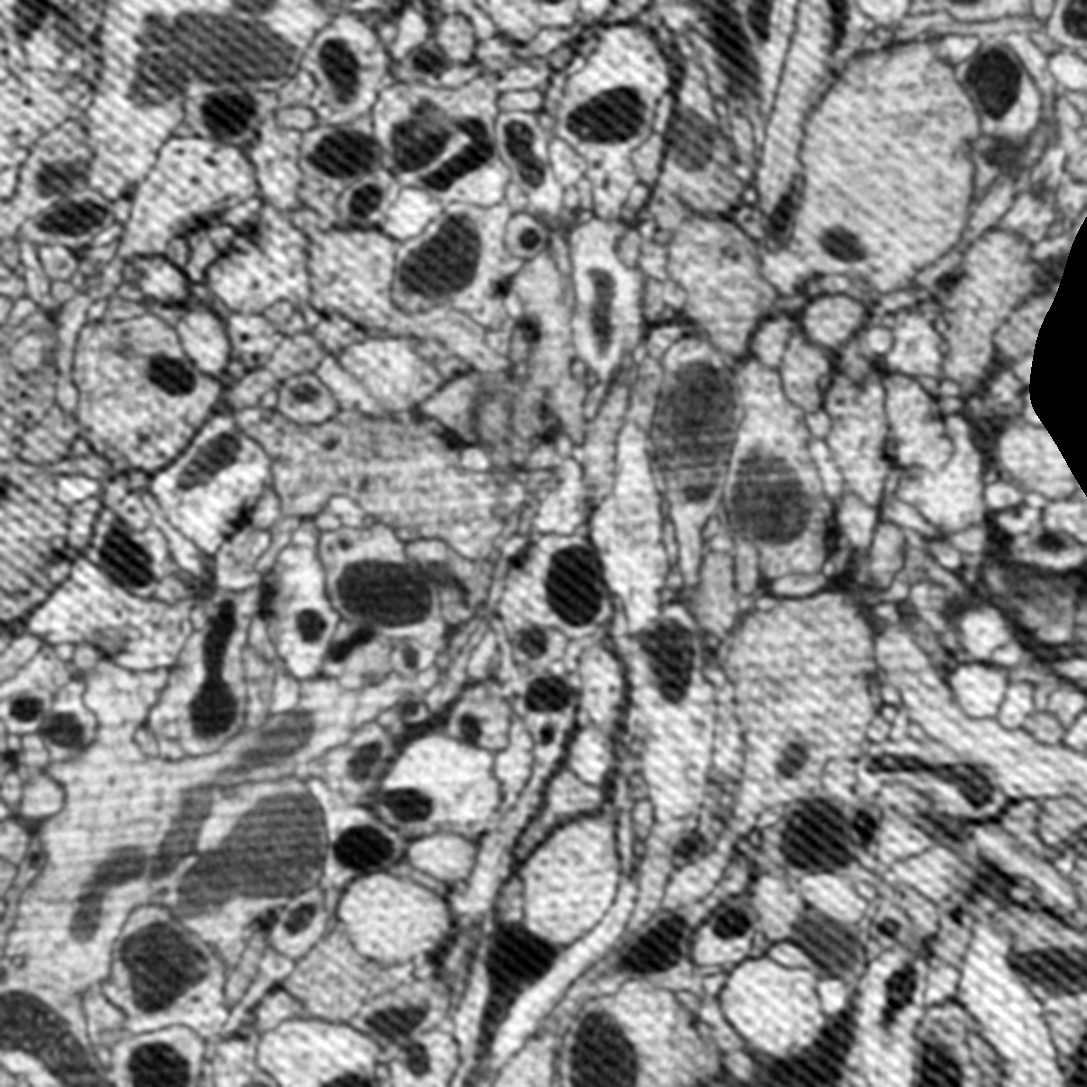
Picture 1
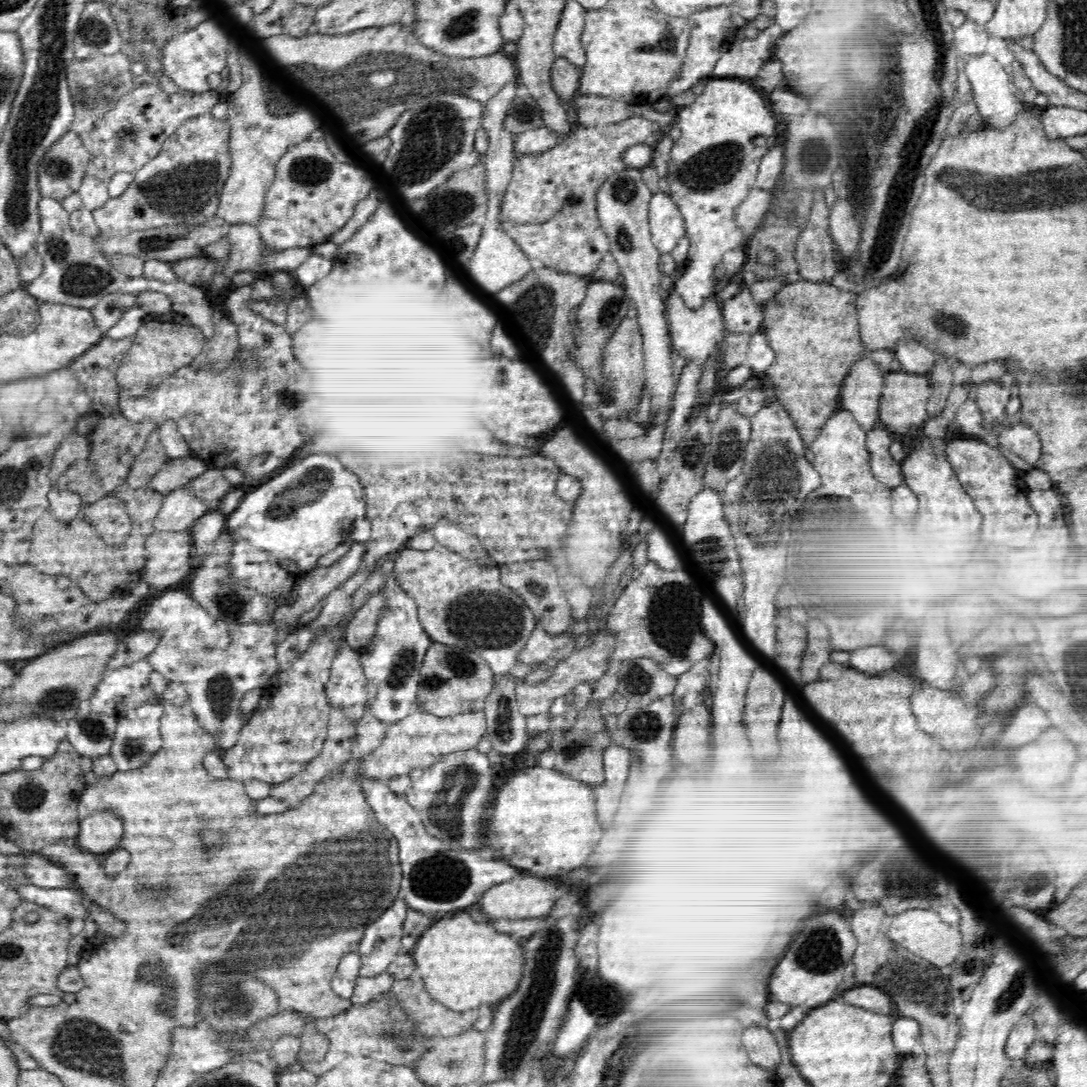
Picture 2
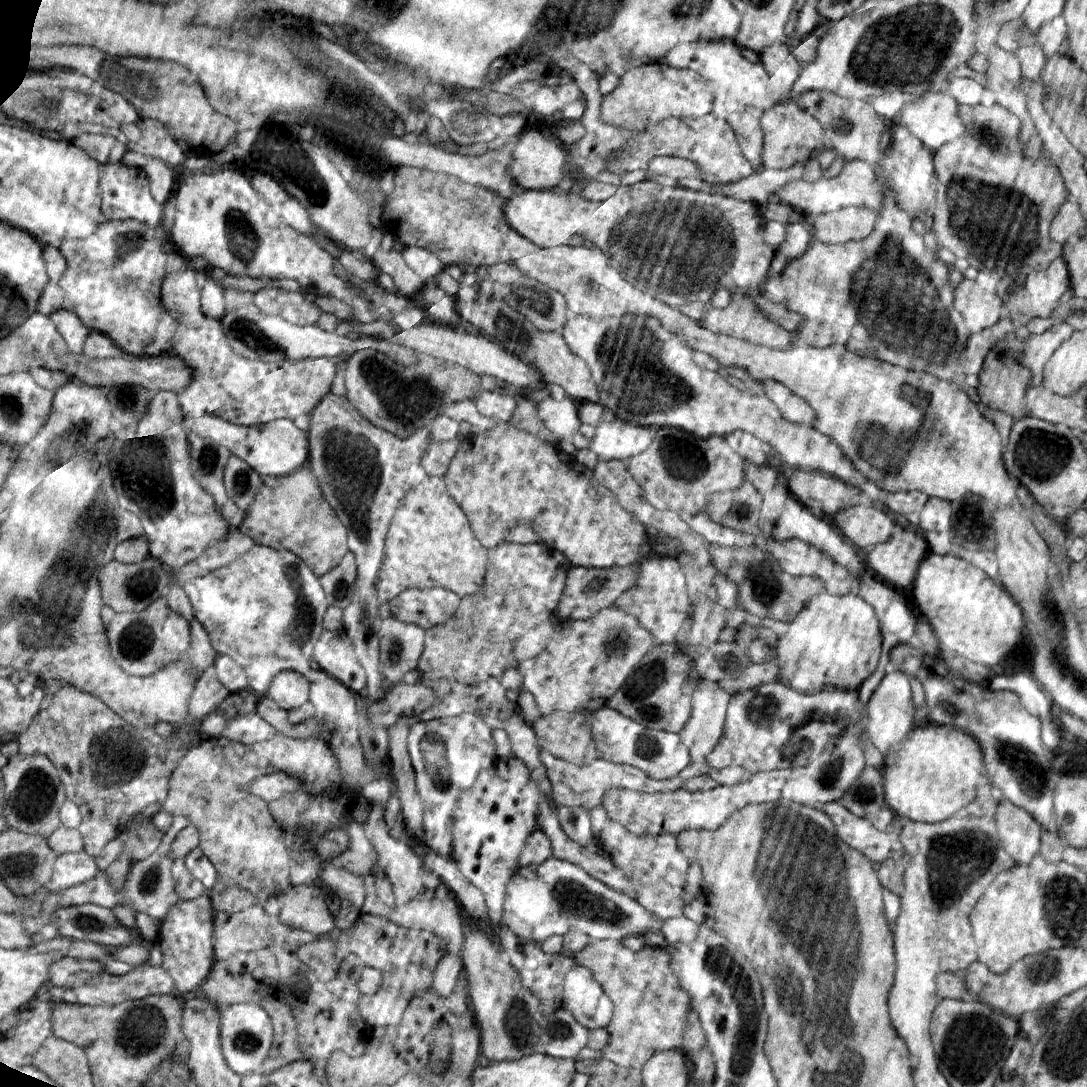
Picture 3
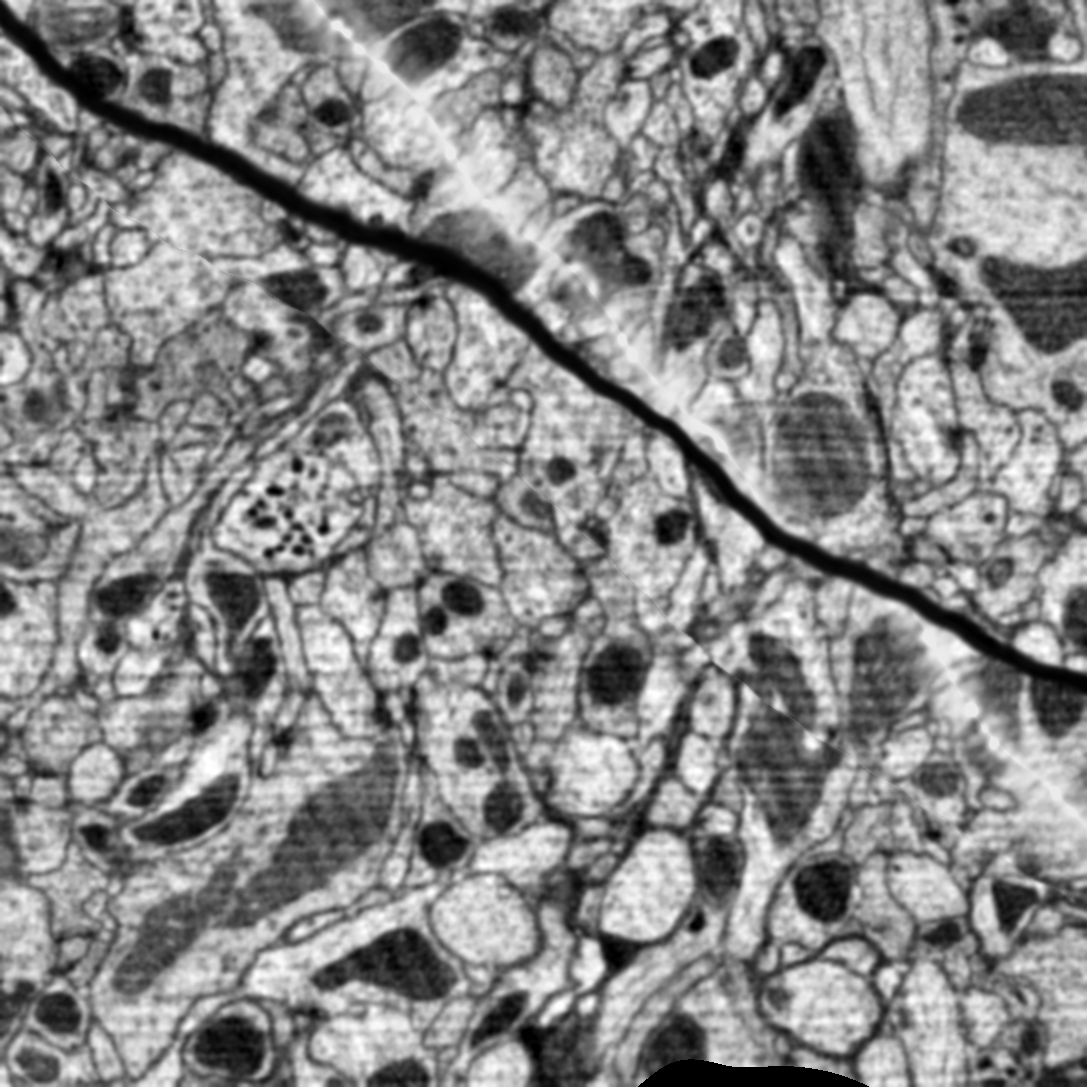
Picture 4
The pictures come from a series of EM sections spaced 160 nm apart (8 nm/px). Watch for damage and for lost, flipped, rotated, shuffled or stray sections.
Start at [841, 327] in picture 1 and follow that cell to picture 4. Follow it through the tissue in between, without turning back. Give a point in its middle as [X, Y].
[871, 324]

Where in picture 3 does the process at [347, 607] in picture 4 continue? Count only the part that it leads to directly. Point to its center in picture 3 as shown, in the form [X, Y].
[573, 785]

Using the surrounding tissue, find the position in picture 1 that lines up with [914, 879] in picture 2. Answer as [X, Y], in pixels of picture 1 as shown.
[819, 844]

